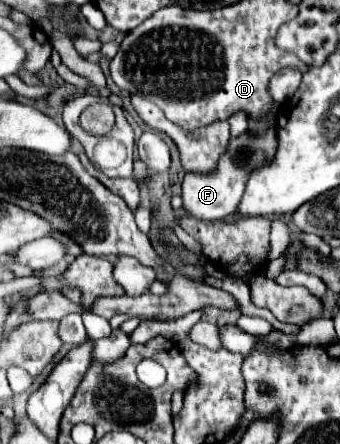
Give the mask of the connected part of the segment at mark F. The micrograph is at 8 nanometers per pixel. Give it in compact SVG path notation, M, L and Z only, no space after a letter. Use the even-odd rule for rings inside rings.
M268 130L260 136L244 132L236 138L230 138L226 152L218 158L216 168L208 174L196 174L196 172L188 172L184 176L182 182L182 200L184 200L184 208L190 216L196 216L200 220L208 220L208 222L216 222L216 220L228 220L234 216L234 212L238 210L238 204L244 196L246 190L246 182L248 176L252 174L252 170L262 168L264 164L268 164L272 160L272 156L276 154L276 132Z

